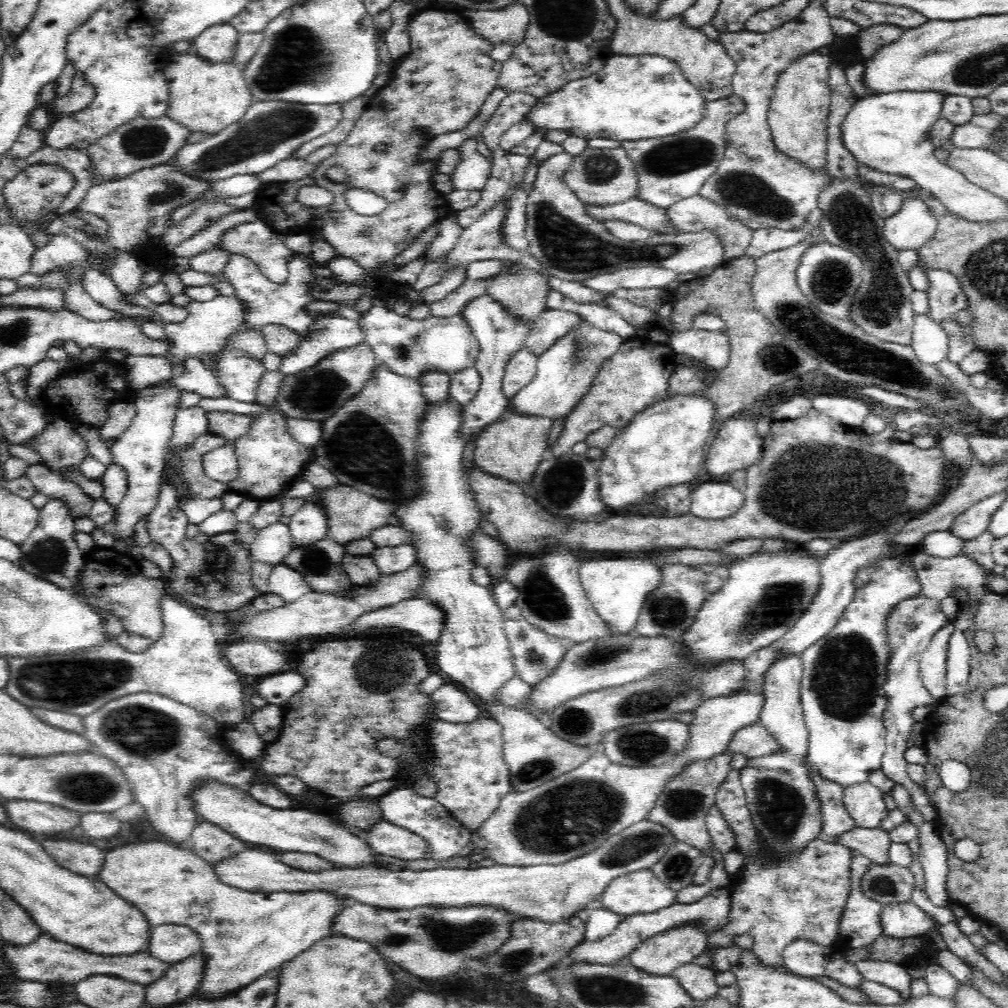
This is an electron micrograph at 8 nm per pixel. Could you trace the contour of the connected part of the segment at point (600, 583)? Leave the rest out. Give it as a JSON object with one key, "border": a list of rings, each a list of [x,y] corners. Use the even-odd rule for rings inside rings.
{"border":[[[590,560],[582,562],[577,573],[581,587],[600,617],[624,634],[634,633],[646,601],[665,582],[662,565],[642,560]]]}

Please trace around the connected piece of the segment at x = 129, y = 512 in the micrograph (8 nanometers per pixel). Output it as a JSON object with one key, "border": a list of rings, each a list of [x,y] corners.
{"border":[[[174,378],[168,379],[166,382],[149,386],[146,389],[138,391],[137,397],[134,399],[134,409],[136,416],[126,430],[117,438],[113,439],[113,443],[108,445],[110,452],[111,464],[117,466],[124,471],[127,480],[127,493],[124,496],[124,502],[120,506],[120,516],[116,522],[116,528],[120,531],[120,535],[124,537],[130,544],[136,544],[132,541],[134,534],[134,525],[140,520],[145,519],[156,508],[161,490],[161,470],[163,467],[163,454],[165,453],[166,444],[170,442],[174,425],[178,415],[178,411],[182,409],[182,398],[184,398],[186,389],[182,385],[178,385]]]}

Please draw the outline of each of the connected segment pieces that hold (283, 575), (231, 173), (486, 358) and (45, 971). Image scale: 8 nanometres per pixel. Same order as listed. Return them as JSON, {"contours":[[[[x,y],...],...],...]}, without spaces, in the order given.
{"contours":[[[[285,563],[273,566],[269,579],[270,592],[278,594],[287,603],[296,602],[303,594],[312,591],[306,577]]],[[[279,100],[255,101],[250,105],[246,114],[236,122],[226,125],[217,133],[205,135],[201,141],[186,144],[178,150],[172,158],[167,159],[162,165],[170,170],[171,174],[192,179],[200,183],[214,185],[218,182],[231,180],[238,176],[254,176],[278,165],[278,162],[293,158],[308,142],[330,132],[340,121],[342,105],[340,104],[299,104],[287,103]]],[[[488,292],[479,294],[473,299],[468,300],[468,302],[465,302],[459,315],[466,323],[466,326],[470,328],[473,336],[477,338],[479,349],[481,350],[475,364],[481,376],[480,390],[476,398],[473,398],[466,406],[460,407],[459,412],[460,426],[457,428],[457,437],[463,448],[466,448],[466,446],[474,444],[477,440],[476,438],[480,438],[480,432],[482,432],[484,428],[500,422],[500,420],[504,419],[504,412],[508,412],[510,397],[508,397],[506,391],[504,391],[506,364],[508,364],[510,358],[512,358],[516,352],[520,352],[520,350],[526,348],[526,344],[530,342],[530,336],[532,336],[532,332],[534,332],[534,328],[536,328],[538,319],[528,319],[528,317],[522,317],[520,313],[514,313],[508,305],[500,303],[500,299],[496,299],[496,297],[490,295]]],[[[42,934],[36,944],[26,948],[16,948],[8,944],[8,954],[17,966],[20,978],[34,983],[56,981],[77,983],[96,975],[110,975],[146,987],[161,981],[174,968],[174,963],[167,963],[152,956],[148,949],[146,952],[132,952],[132,954],[92,954],[83,948],[76,948],[70,943],[56,940],[48,934]]]]}

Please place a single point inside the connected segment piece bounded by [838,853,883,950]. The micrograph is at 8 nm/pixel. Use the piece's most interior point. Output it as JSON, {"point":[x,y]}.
{"point":[859,922]}

